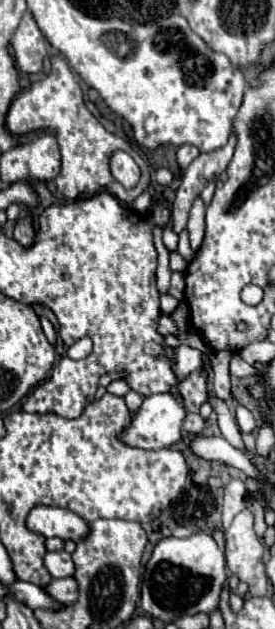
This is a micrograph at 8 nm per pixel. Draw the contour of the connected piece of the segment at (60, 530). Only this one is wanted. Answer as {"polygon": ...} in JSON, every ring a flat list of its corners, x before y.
{"polygon":[[35,506,27,516,27,528,45,538,61,538,61,540,81,540,89,526,83,518,73,514,71,510,55,508,55,506]]}

